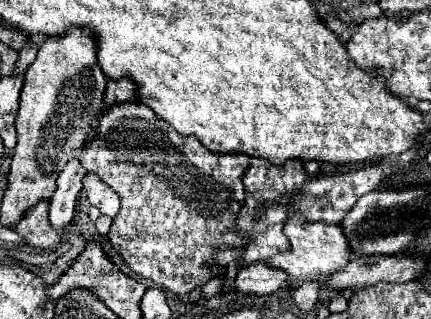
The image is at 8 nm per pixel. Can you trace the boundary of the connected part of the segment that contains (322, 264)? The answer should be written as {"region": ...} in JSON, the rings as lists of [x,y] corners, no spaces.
{"region":[[[302,215],[290,217],[286,223],[286,237],[292,243],[290,255],[276,255],[274,259],[266,261],[272,267],[278,267],[286,271],[288,275],[302,279],[302,281],[316,281],[318,277],[330,277],[336,271],[342,271],[352,253],[352,247],[348,245],[348,239],[344,235],[344,229],[340,225],[326,225],[326,223],[306,223]]]}

